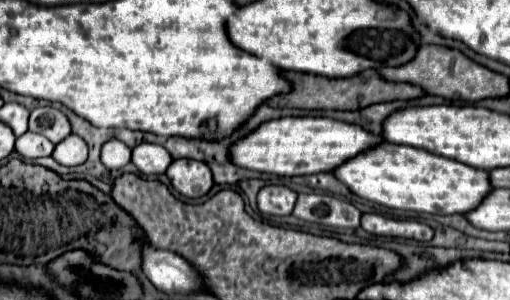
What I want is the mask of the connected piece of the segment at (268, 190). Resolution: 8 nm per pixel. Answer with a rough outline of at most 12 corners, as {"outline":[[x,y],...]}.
{"outline":[[269,184],[259,190],[257,208],[263,214],[287,216],[297,194]]}

